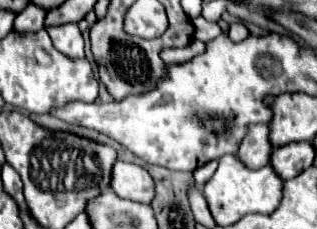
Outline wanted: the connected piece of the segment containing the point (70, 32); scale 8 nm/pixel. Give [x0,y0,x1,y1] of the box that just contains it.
[47,24,83,58]

